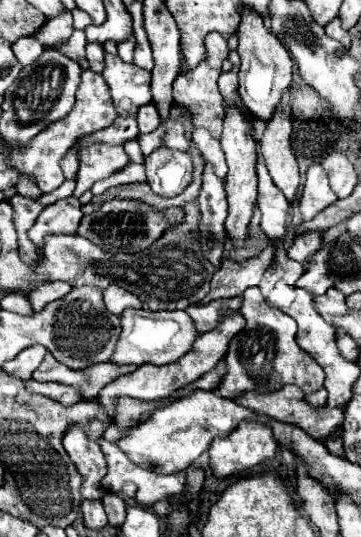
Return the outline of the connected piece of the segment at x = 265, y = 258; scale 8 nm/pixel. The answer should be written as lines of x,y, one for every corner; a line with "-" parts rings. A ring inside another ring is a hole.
268,245
266,251
246,261
244,265
238,265
234,261
222,261
220,269
210,281
210,293
206,295
206,299
202,299
202,303
196,305
206,305
222,297
240,297
248,287
256,287
262,281
262,275
274,257
274,251
276,249

